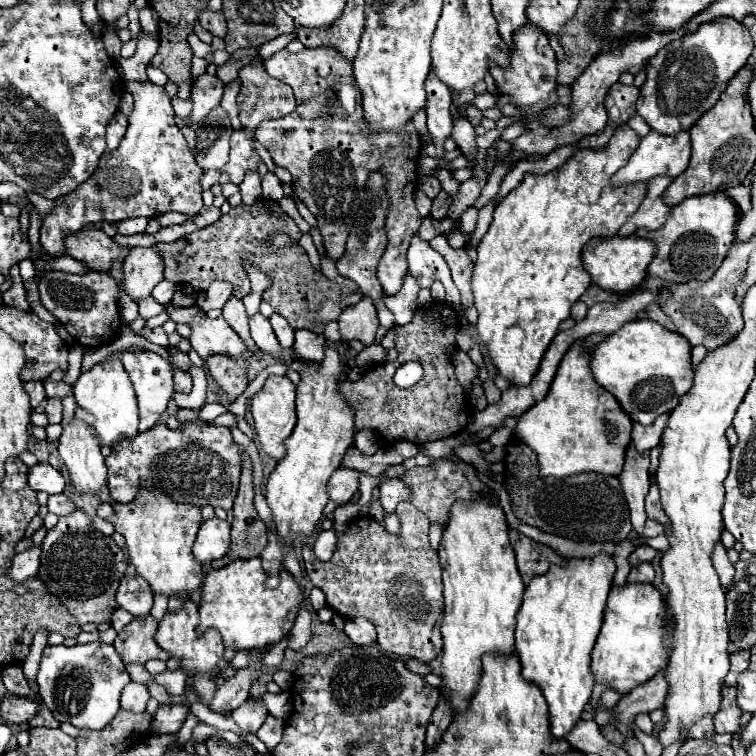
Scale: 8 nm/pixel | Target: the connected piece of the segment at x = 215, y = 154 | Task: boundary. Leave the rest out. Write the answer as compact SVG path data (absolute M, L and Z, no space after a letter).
M222 107L212 109L208 117L198 123L176 117L176 125L192 147L192 155L202 169L222 169L228 163L228 141L232 135L232 123Z

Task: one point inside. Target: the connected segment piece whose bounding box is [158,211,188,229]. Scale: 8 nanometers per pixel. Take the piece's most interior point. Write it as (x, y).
(172, 218)

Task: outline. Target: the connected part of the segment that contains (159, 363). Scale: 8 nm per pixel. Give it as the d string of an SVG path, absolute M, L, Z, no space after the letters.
M128 349L128 375L134 383L140 431L148 431L166 411L174 393L172 365L158 353L146 349Z

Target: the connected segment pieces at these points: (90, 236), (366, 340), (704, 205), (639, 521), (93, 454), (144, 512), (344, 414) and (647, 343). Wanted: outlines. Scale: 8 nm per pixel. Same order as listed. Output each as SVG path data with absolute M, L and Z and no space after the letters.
M86 225L84 231L66 235L66 251L78 261L86 261L94 271L106 271L116 257L126 257L128 249L114 243L100 227Z
M362 297L356 305L342 311L342 315L338 317L338 325L344 341L360 339L364 345L372 345L376 329L380 325L376 317L374 301Z
M708 193L686 199L684 203L672 207L672 217L668 219L668 223L664 223L664 227L656 231L636 231L636 235L652 239L658 247L656 257L648 265L648 273L674 283L688 283L692 279L706 281L722 265L736 237L736 223L738 207L726 193Z
M630 443L628 449L626 449L626 457L624 457L624 469L618 477L622 491L628 499L632 527L638 531L638 535L642 535L644 523L646 523L644 497L646 497L648 487L650 487L650 479L648 479L650 459L648 459L648 455L650 455L648 451L638 453L636 447Z
M76 417L70 423L62 423L62 427L58 453L70 473L72 485L80 491L96 493L96 489L106 485L106 465L96 431Z
M138 487L138 495L132 503L112 503L114 515L108 517L108 521L114 525L114 529L124 535L126 547L128 547L128 559L136 567L136 573L144 577L154 593L182 593L182 591L196 591L204 577L204 567L194 559L192 545L196 539L196 533L202 525L202 513L196 505L186 505L172 501L164 491L152 489L152 487Z
M324 347L322 361L310 361L310 365L300 371L300 383L296 387L298 423L284 441L286 457L266 483L266 501L272 509L274 525L288 545L294 545L300 537L310 537L310 531L314 531L322 519L322 511L330 499L326 483L340 467L346 449L354 445L354 409L338 391L338 379L344 371L346 365L332 347Z
M636 319L632 323L626 323L620 331L612 333L608 339L604 339L602 343L594 347L592 373L594 373L594 379L618 399L618 403L630 415L632 421L648 425L658 415L672 411L678 399L690 391L692 377L694 377L692 363L690 363L690 351L692 351L692 345L688 345L688 339L684 339L680 333L668 331L666 327L650 319Z

